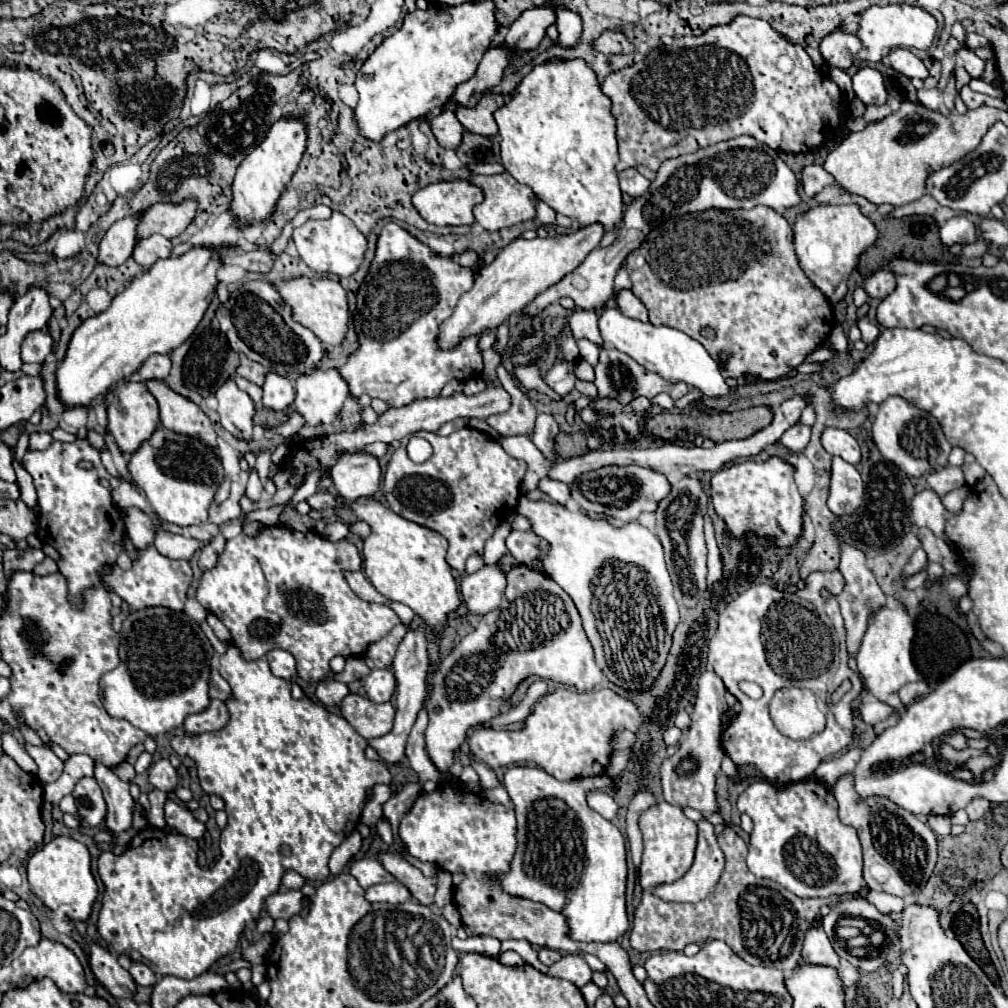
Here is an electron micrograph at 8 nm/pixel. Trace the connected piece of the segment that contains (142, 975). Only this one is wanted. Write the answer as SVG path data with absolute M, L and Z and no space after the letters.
M134 962L132 968L130 968L130 974L132 974L132 978L136 980L138 986L154 986L154 984L156 984L154 972L152 972L148 966L144 966L144 964Z

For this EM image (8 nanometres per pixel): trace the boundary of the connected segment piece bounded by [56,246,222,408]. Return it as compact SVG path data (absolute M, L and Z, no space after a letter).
M194 246L188 252L184 252L178 258L168 258L168 260L158 260L152 268L142 272L142 276L134 278L104 310L102 314L96 314L94 318L84 320L68 346L66 358L56 370L56 384L60 392L60 400L64 406L90 406L90 402L98 394L106 394L112 386L112 382L120 382L130 378L132 372L136 372L142 362L152 356L152 354L170 354L180 342L184 342L200 324L206 308L210 306L212 298L216 296L216 286L218 286L218 268L222 266L222 254L216 252L214 248L206 246Z

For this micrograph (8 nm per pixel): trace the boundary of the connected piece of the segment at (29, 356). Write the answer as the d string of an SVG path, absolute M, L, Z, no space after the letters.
M46 328L30 332L22 342L22 362L42 364L44 358L52 352L52 344L52 336Z

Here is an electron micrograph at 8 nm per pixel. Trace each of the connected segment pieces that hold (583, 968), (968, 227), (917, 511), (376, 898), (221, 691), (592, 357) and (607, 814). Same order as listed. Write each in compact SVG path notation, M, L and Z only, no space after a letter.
M566 954L566 956L562 956L560 962L550 966L548 974L556 976L556 978L570 980L578 988L582 988L592 978L592 970L590 970L590 966L584 962L584 958L580 954Z
M954 216L954 218L950 218L950 220L940 228L940 238L942 238L942 242L944 242L946 246L960 244L960 242L972 244L972 242L976 240L976 224L974 224L968 216Z
M922 490L912 498L912 522L930 528L936 536L944 536L944 512L946 508L934 490Z
M384 882L384 884L374 884L366 890L366 900L368 902L388 902L388 904L400 904L410 898L410 892L404 884L400 882Z
M210 668L210 696L218 700L226 700L230 696L230 686L216 668Z
M578 340L578 348L580 348L580 356L584 360L588 360L592 366L598 362L598 346L594 342L588 342L588 340Z
M594 790L592 794L588 794L588 806L592 806L592 810L602 814L606 820L612 820L618 810L614 798L608 796L606 792L600 792L600 790Z

